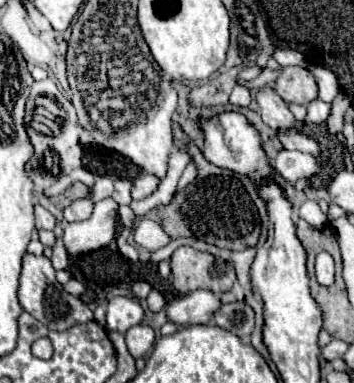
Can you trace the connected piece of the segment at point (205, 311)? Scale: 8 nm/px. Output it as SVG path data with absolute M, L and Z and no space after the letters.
M199 289L167 303L167 319L175 325L209 325L219 305L219 295Z

